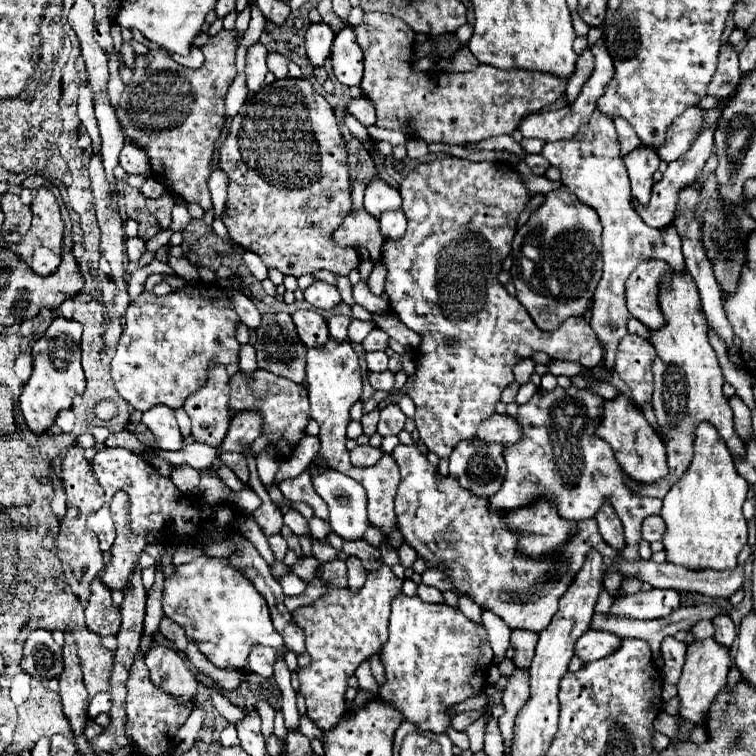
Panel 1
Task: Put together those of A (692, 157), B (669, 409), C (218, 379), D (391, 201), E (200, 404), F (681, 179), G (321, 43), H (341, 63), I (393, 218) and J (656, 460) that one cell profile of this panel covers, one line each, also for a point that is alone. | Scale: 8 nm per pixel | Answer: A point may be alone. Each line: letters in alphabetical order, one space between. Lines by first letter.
A F
B
C E
D
G
H
I
J

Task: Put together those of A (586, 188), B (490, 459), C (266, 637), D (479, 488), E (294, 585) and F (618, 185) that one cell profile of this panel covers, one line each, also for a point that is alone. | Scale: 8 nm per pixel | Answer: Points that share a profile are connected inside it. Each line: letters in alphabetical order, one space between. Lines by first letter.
A F
B D
C
E

